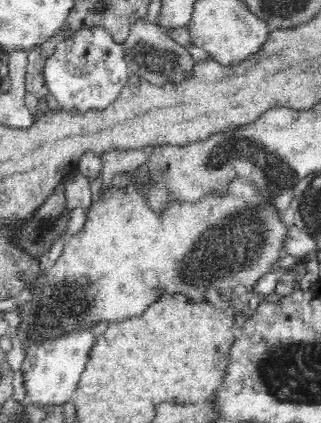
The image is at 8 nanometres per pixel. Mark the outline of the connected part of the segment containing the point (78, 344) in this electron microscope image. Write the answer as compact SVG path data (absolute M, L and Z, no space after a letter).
M87 329L62 336L61 339L29 345L21 367L23 385L27 389L26 397L29 397L29 401L37 407L45 407L63 405L72 400L94 341L93 333Z

